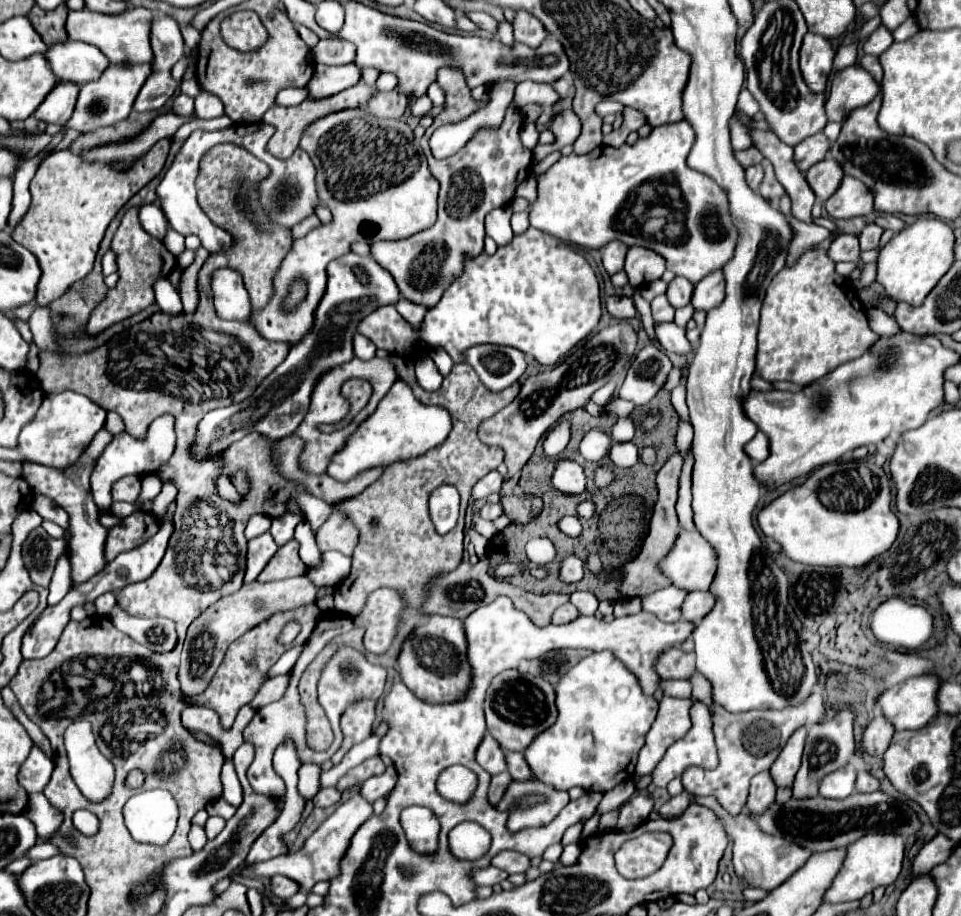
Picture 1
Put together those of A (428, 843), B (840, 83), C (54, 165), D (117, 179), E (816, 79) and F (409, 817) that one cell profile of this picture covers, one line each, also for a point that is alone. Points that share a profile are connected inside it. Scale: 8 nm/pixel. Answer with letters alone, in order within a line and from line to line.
A F
B
C D
E

